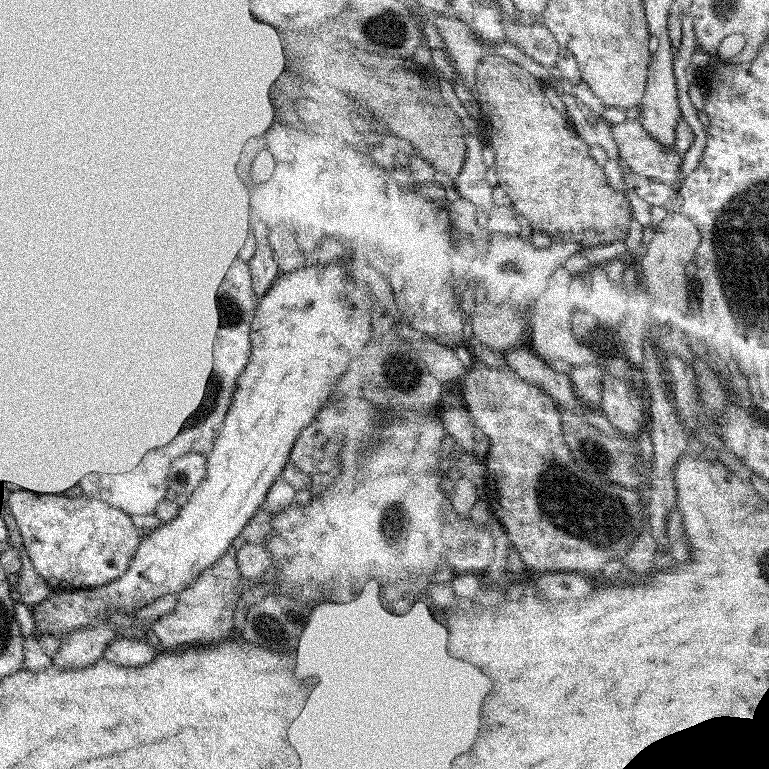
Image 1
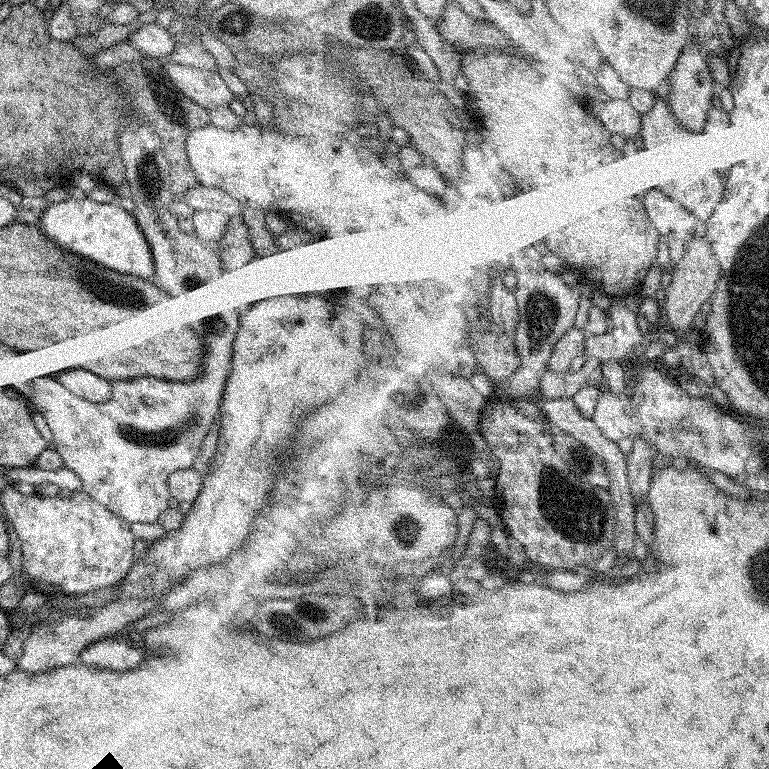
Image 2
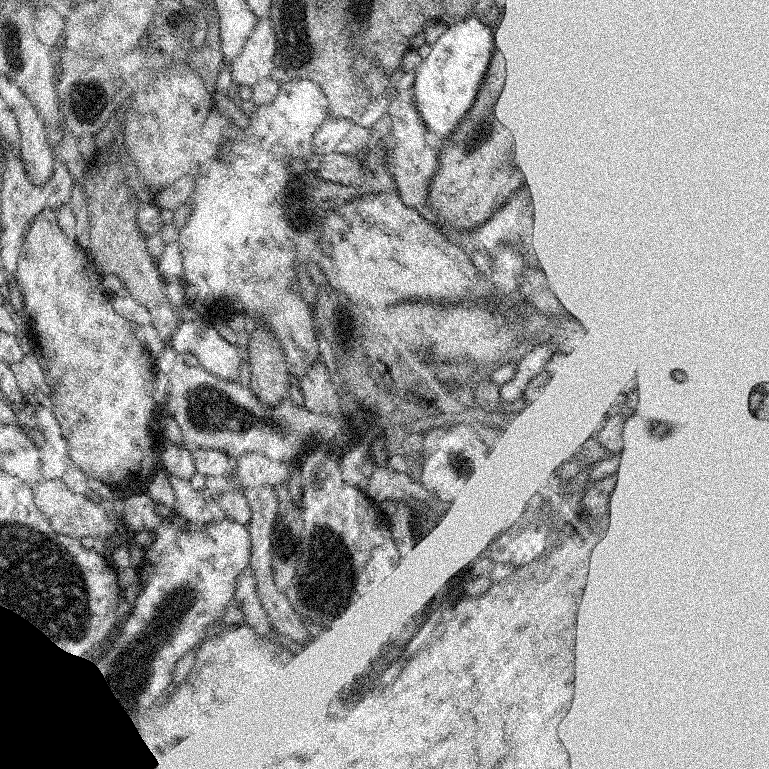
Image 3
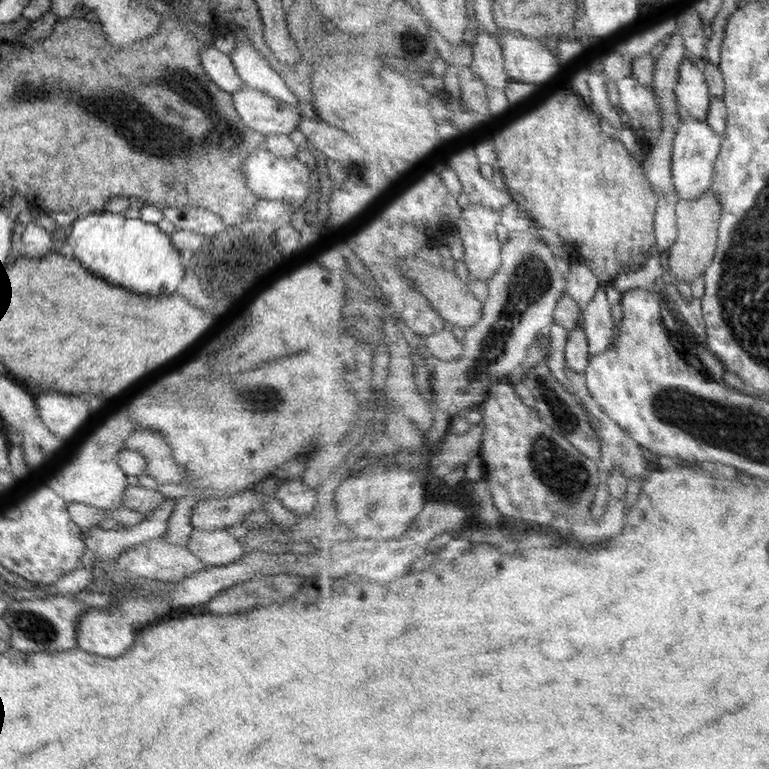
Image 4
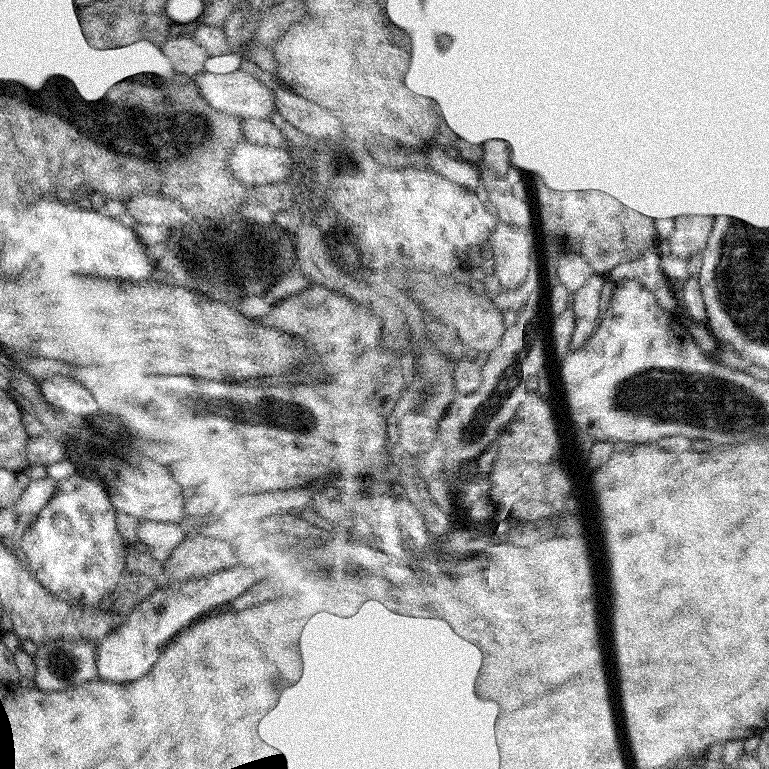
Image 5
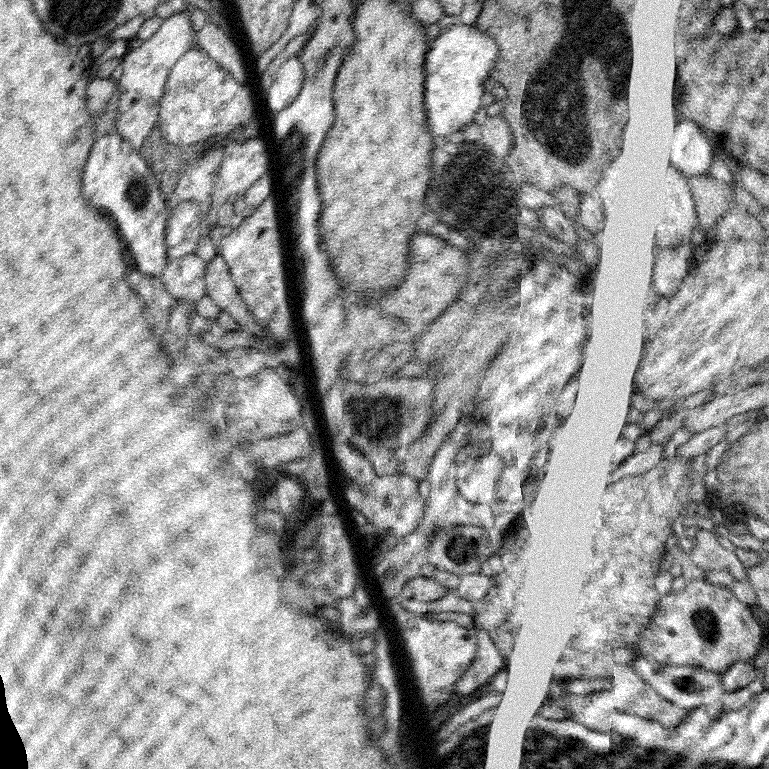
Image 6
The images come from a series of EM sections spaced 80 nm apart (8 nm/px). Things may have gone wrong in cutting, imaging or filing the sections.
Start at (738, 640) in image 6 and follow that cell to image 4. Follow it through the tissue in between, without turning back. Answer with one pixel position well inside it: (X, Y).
(641, 102)

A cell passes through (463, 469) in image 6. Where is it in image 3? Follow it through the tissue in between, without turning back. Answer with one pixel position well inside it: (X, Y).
(215, 355)

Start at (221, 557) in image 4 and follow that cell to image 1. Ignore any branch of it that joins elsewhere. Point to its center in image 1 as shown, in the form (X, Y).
(252, 559)

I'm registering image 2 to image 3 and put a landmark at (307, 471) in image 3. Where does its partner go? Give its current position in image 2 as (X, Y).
(520, 426)

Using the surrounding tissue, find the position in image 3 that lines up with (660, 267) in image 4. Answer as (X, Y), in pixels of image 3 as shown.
(103, 501)

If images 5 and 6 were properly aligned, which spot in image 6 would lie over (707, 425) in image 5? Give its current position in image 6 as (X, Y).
(398, 733)

